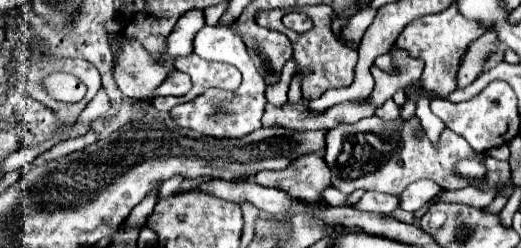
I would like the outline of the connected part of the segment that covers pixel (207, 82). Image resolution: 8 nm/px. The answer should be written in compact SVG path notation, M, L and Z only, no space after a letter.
M193 54L177 58L175 60L175 68L179 72L185 72L191 76L191 90L183 96L167 96L167 98L153 98L153 106L157 110L169 112L173 106L193 100L197 96L201 96L205 90L209 88L219 88L219 90L237 90L241 84L241 72L237 72L237 68L223 64L223 62L207 62L201 60Z

